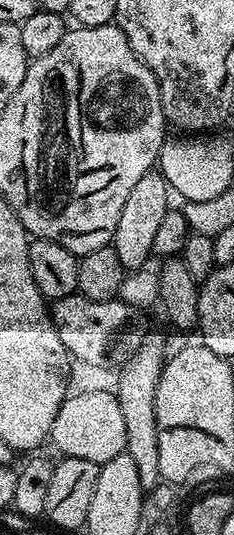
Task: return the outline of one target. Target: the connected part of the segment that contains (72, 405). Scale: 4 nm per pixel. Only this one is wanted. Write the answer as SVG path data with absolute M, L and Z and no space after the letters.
M112 391L77 392L74 396L73 393L66 395L59 414L55 414L51 444L65 456L87 458L102 465L125 452L126 434L127 426L123 426L123 410L119 410L119 402Z

